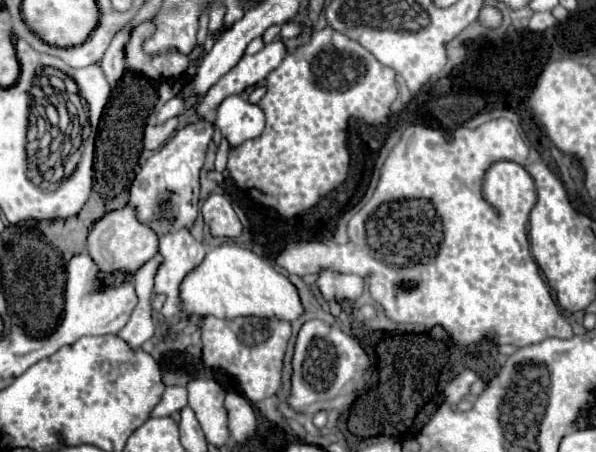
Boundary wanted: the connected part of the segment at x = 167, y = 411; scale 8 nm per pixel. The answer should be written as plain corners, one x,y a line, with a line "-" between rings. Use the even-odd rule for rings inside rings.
166,387
150,417
168,417
186,405
186,387

